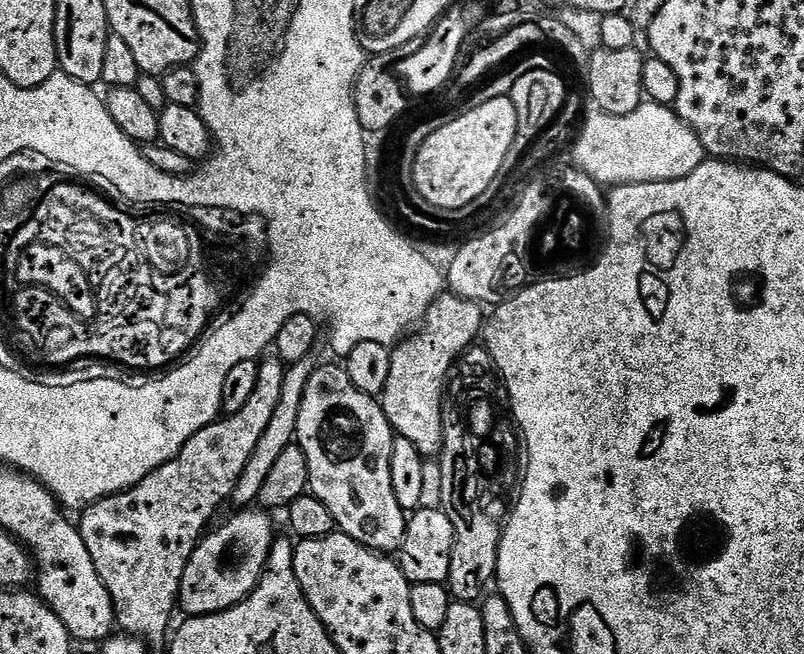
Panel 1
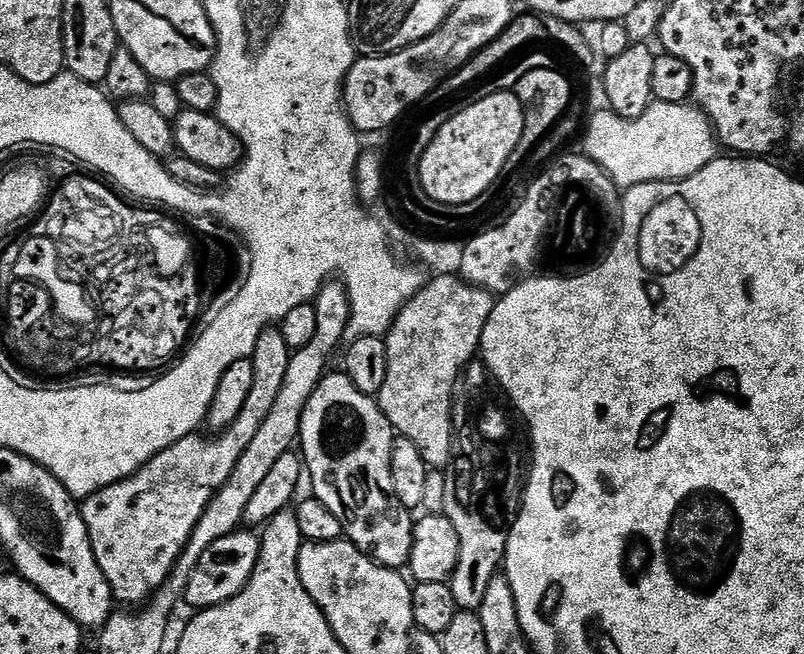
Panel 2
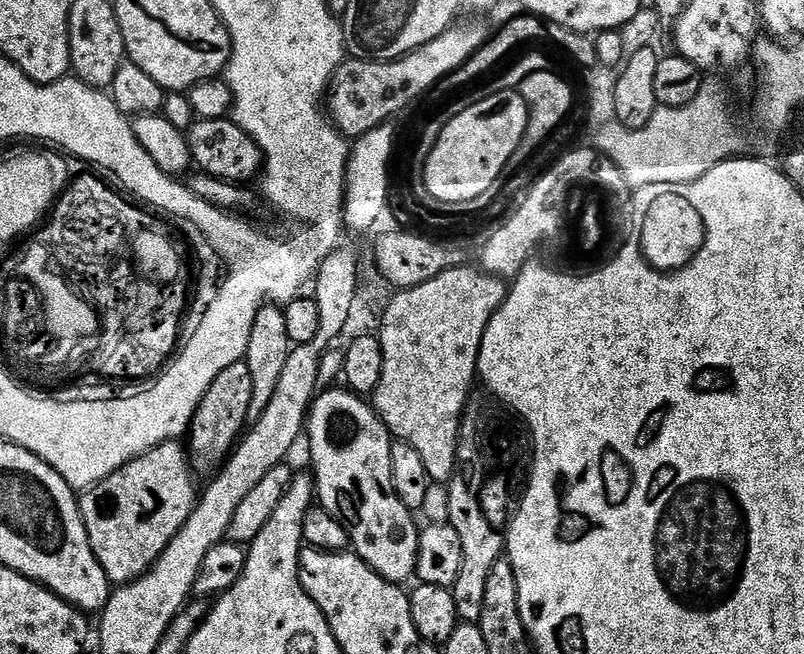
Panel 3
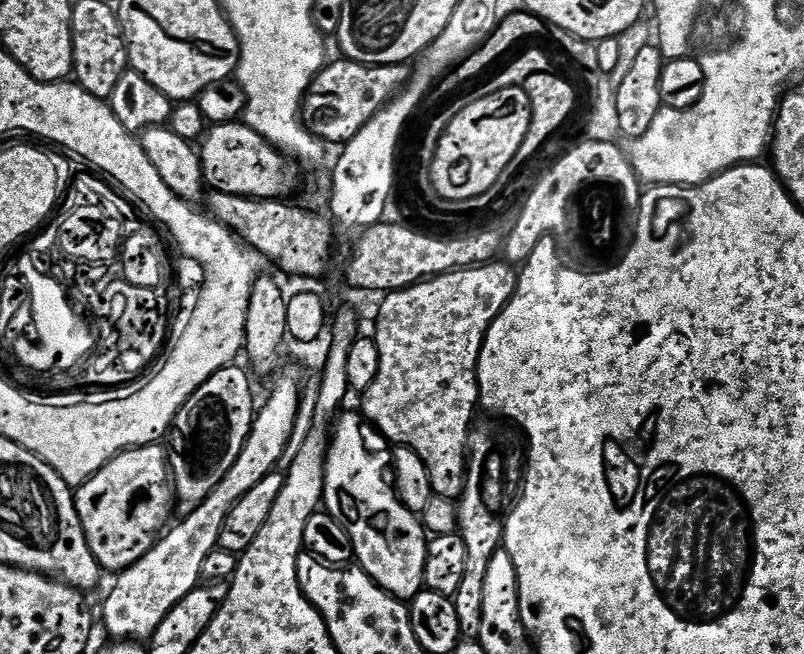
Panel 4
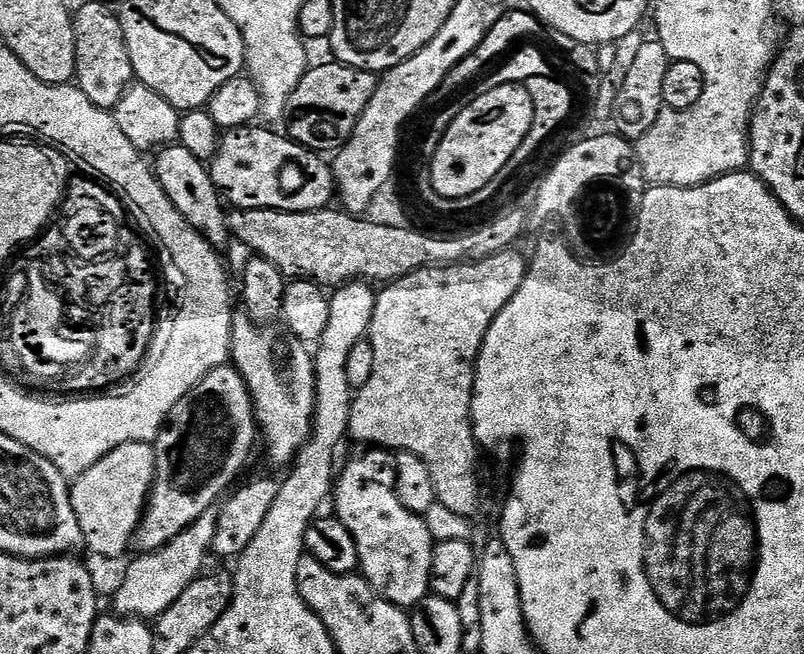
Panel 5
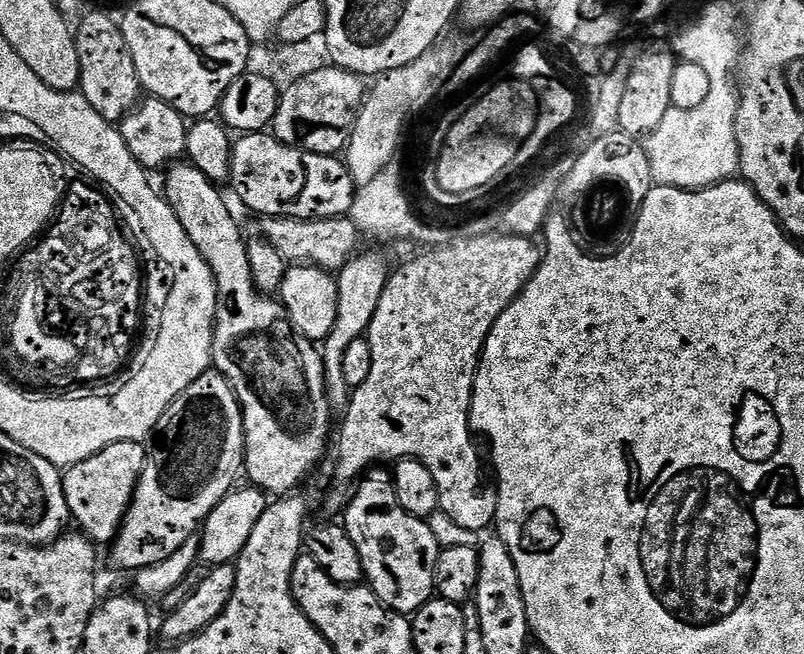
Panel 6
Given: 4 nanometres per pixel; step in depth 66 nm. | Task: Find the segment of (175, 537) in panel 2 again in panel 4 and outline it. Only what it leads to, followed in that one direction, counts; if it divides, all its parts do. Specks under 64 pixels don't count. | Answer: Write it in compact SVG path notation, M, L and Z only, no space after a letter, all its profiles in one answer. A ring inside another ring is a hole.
M159 442L119 452L110 462L106 462L106 466L102 466L102 470L95 472L85 484L75 489L74 495L86 542L101 569L105 573L112 572L111 574L125 572L156 545L166 525L173 519L174 489L170 483L167 447Z

